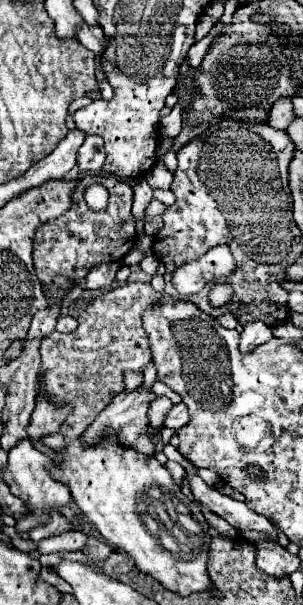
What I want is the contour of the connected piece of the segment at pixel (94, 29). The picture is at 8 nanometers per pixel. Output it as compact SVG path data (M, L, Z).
M82 23L78 27L78 31L76 31L76 39L86 49L90 49L92 53L96 53L96 55L102 55L104 53L104 33L102 33L102 27L100 25Z

